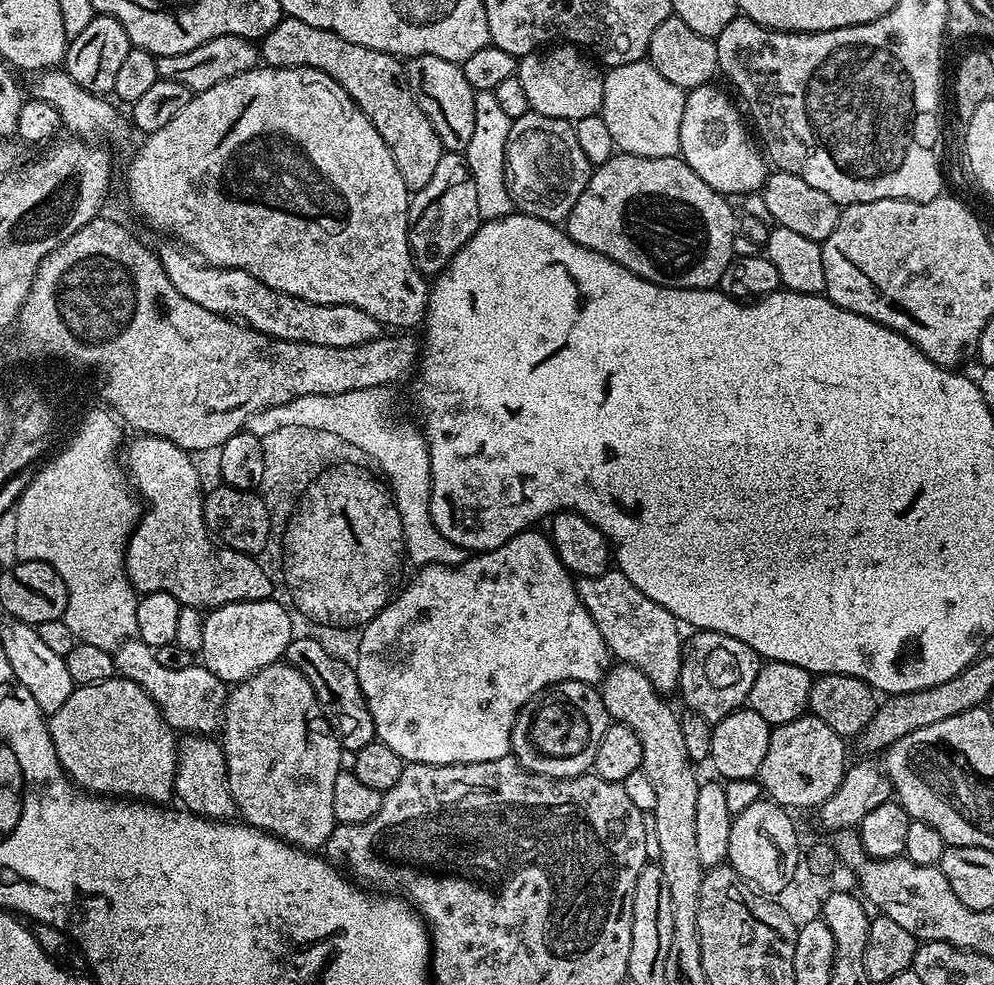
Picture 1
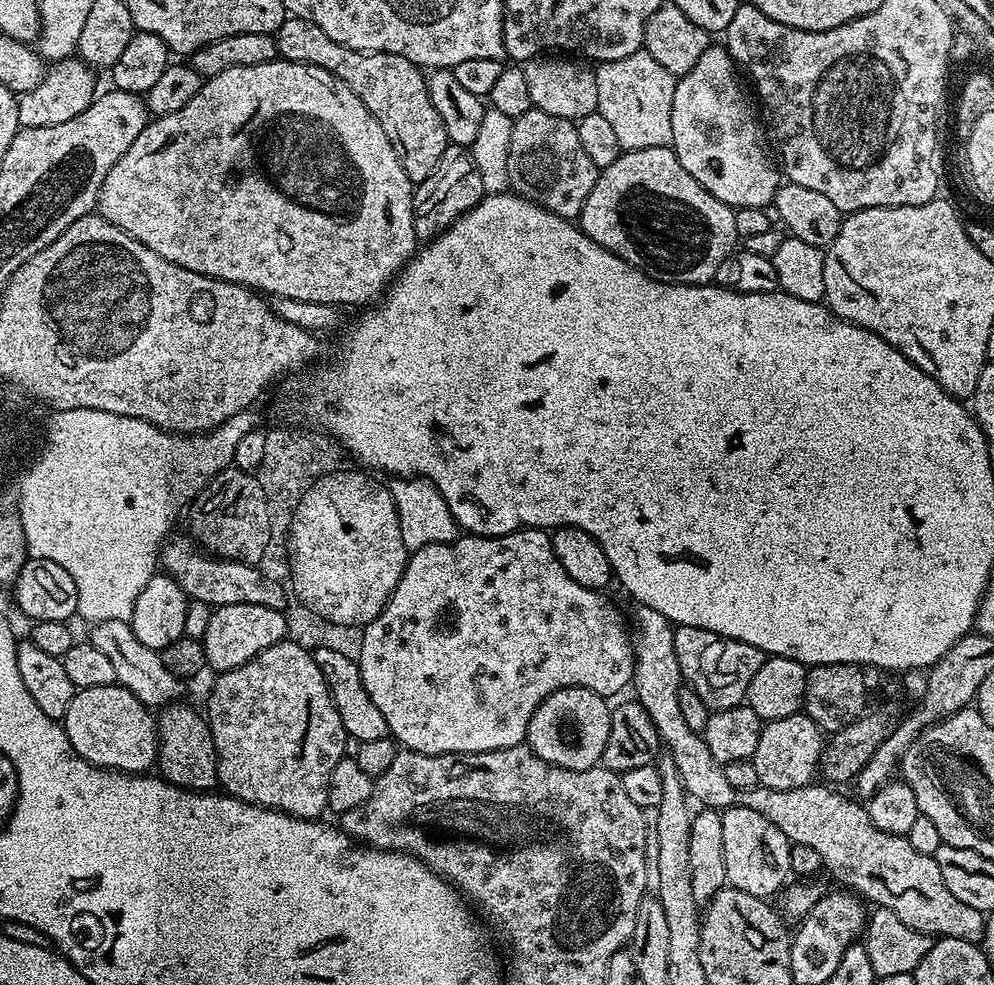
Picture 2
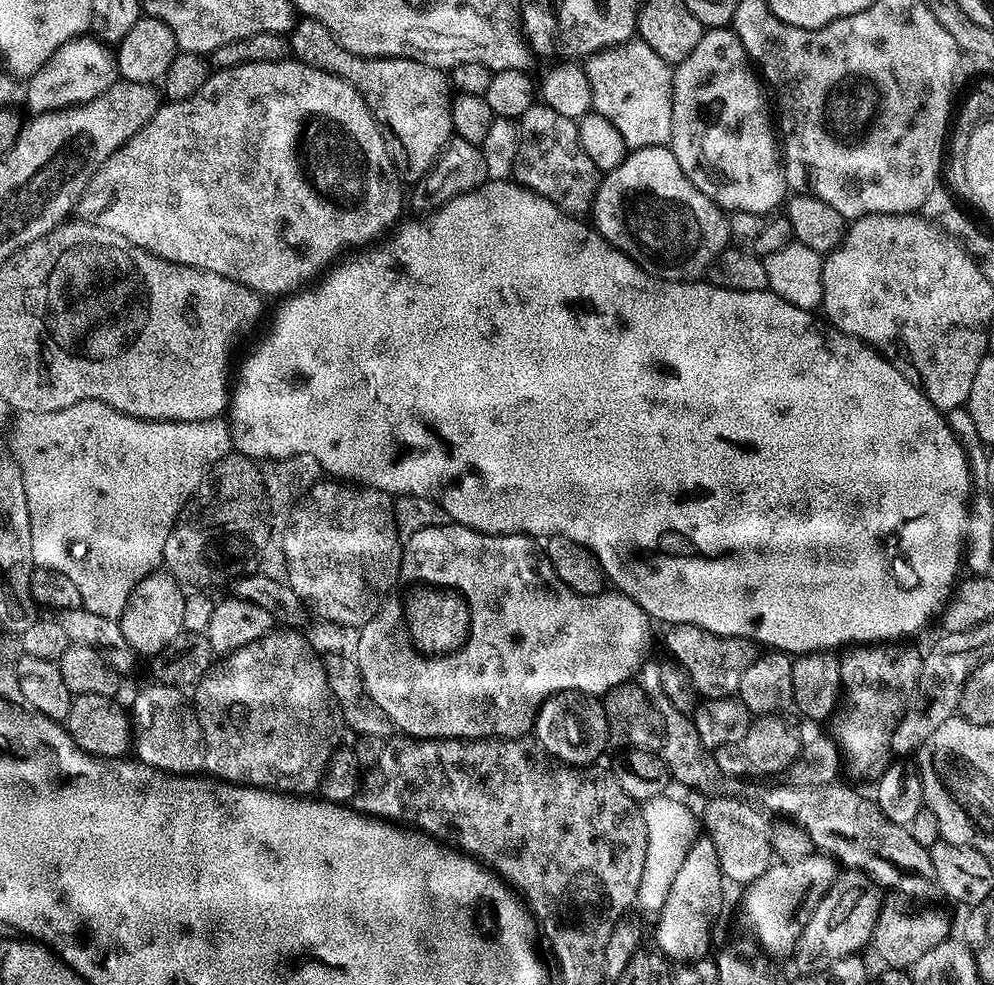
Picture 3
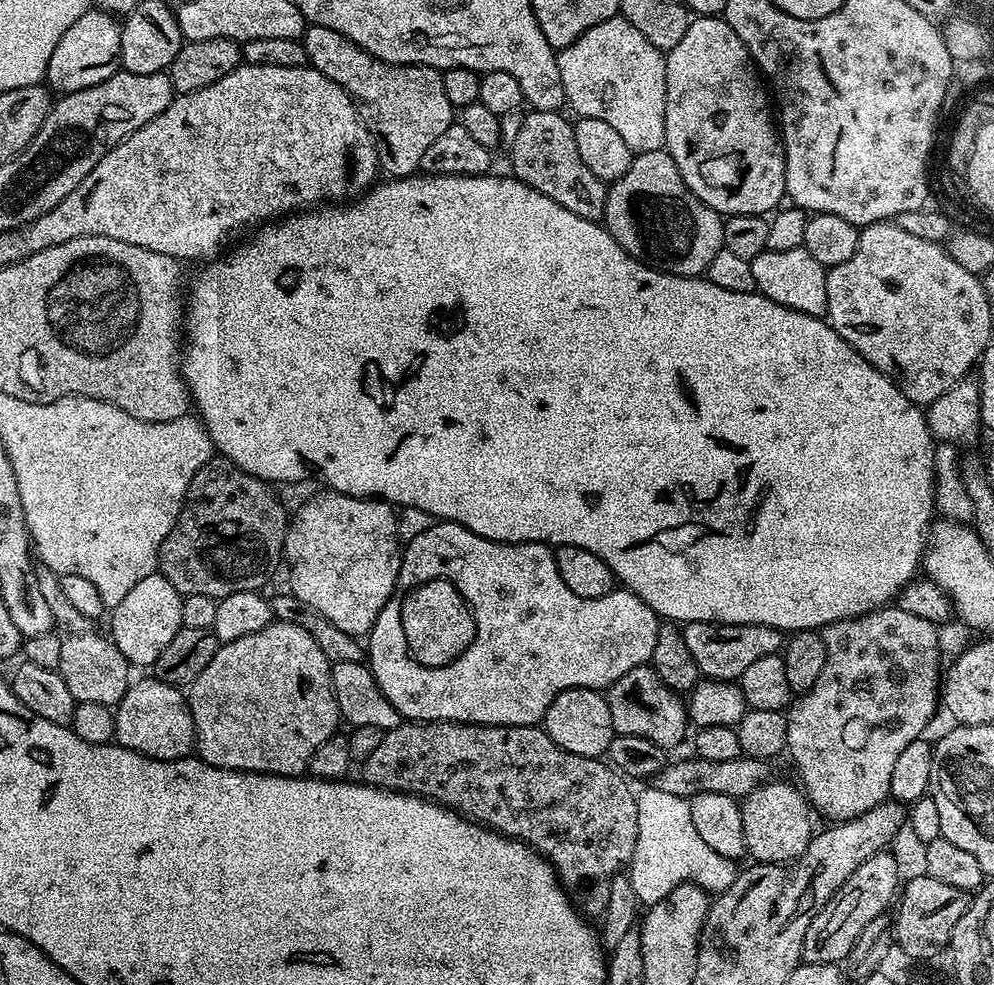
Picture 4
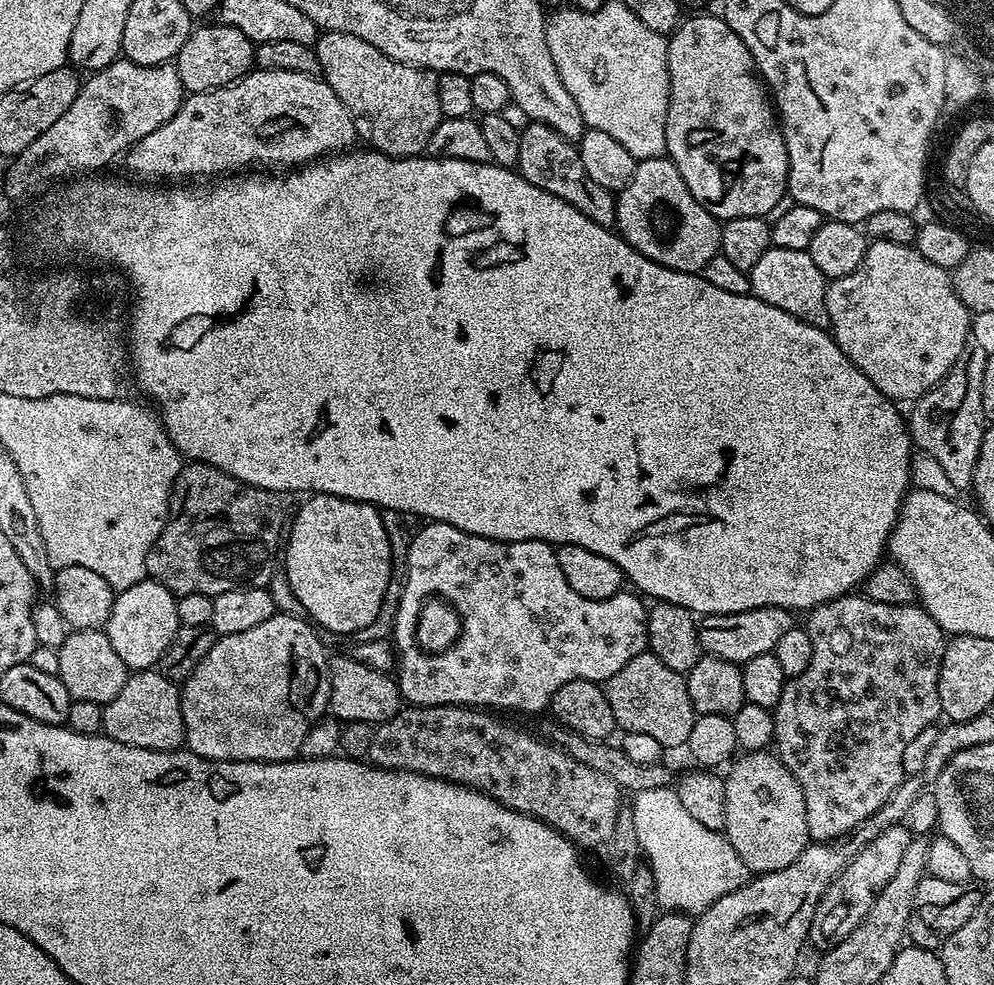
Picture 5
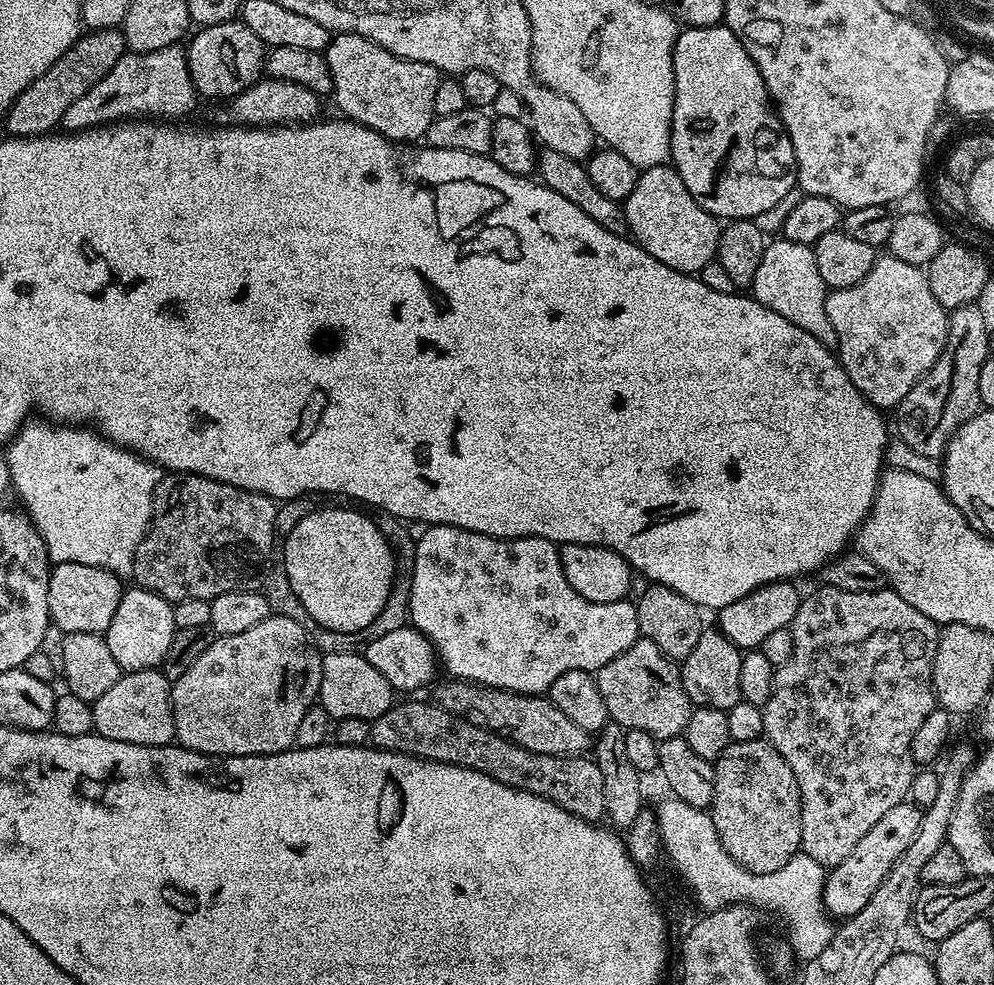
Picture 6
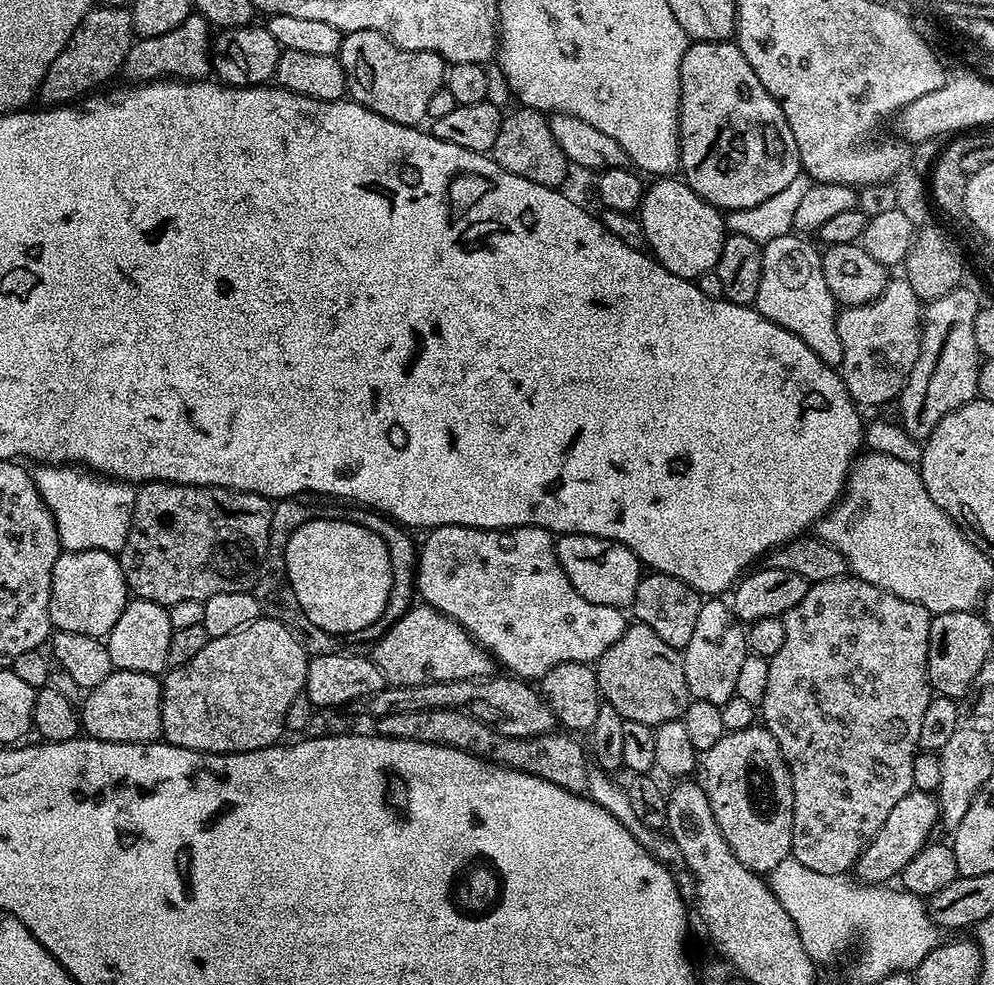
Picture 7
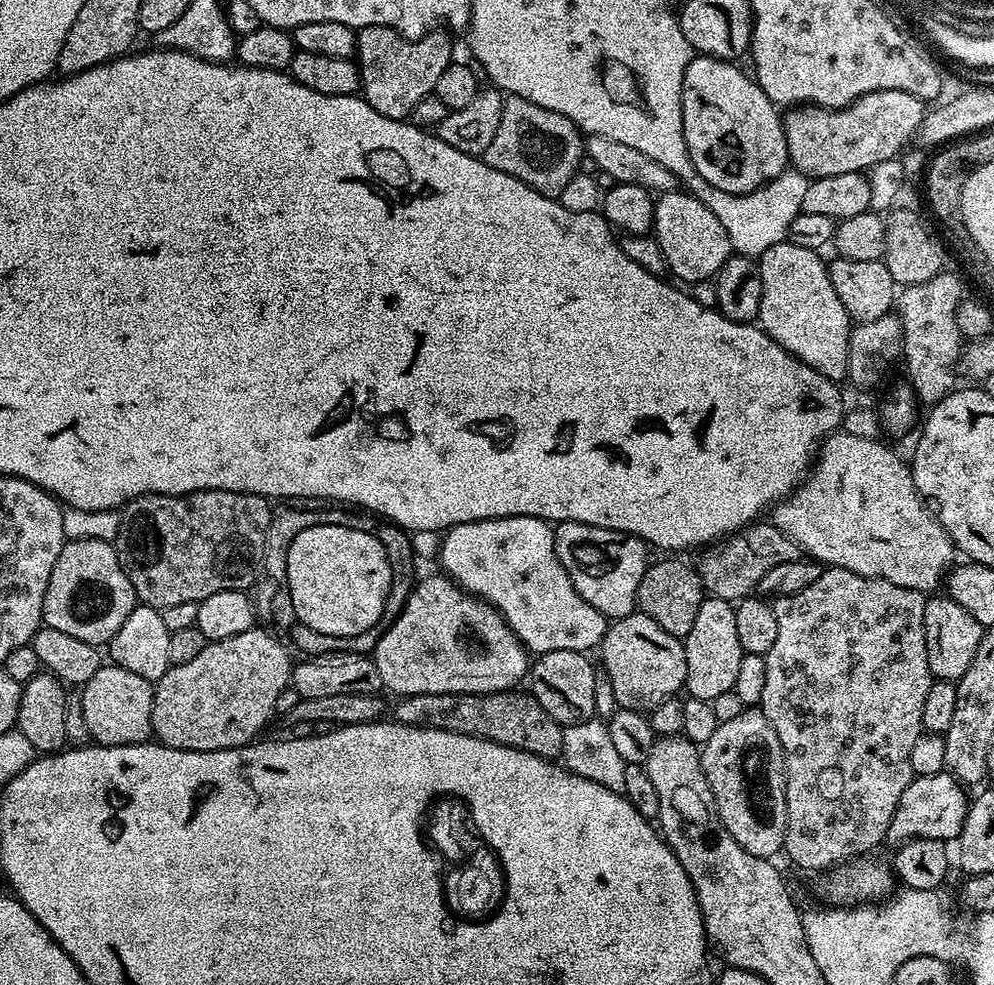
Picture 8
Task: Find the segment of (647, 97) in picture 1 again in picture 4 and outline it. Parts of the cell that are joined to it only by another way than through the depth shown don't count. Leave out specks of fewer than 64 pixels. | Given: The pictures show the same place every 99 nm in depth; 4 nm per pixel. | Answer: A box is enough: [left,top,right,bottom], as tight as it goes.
[556,14,666,154]

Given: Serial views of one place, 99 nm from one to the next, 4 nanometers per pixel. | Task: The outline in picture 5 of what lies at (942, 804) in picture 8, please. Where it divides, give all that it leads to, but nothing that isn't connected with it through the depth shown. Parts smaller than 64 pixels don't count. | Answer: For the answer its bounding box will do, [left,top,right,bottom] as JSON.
[807,824,913,953]

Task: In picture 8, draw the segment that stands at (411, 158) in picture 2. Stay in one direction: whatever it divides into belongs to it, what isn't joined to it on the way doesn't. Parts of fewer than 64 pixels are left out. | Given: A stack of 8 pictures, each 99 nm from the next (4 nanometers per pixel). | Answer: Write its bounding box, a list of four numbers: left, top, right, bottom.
[355,26,453,121]

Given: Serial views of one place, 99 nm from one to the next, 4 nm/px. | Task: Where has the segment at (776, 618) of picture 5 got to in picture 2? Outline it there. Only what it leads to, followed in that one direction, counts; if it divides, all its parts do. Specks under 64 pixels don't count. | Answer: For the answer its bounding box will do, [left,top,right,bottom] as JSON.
[674,624,766,710]

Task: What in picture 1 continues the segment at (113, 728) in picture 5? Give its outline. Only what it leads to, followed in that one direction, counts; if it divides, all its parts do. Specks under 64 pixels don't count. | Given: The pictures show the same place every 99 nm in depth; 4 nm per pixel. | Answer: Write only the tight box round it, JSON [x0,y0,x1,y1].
[174,734,237,820]

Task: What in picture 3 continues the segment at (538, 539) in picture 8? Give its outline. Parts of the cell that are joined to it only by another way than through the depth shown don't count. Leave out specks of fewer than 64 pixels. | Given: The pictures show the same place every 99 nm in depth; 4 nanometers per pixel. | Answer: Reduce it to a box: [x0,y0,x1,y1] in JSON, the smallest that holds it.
[354,522,654,740]

